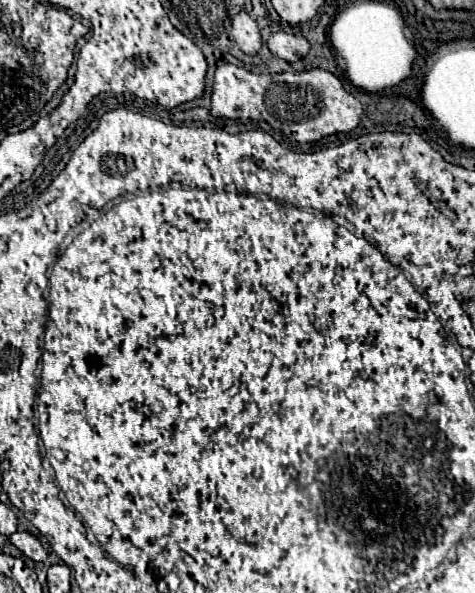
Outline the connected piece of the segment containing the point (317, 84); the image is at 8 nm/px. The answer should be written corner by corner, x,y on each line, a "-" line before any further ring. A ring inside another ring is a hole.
223,64
215,72
209,112
215,118
265,120
295,142
317,142
337,132
351,132
361,122
363,108
359,100
345,92
341,82
323,68
263,76
251,74
235,64

